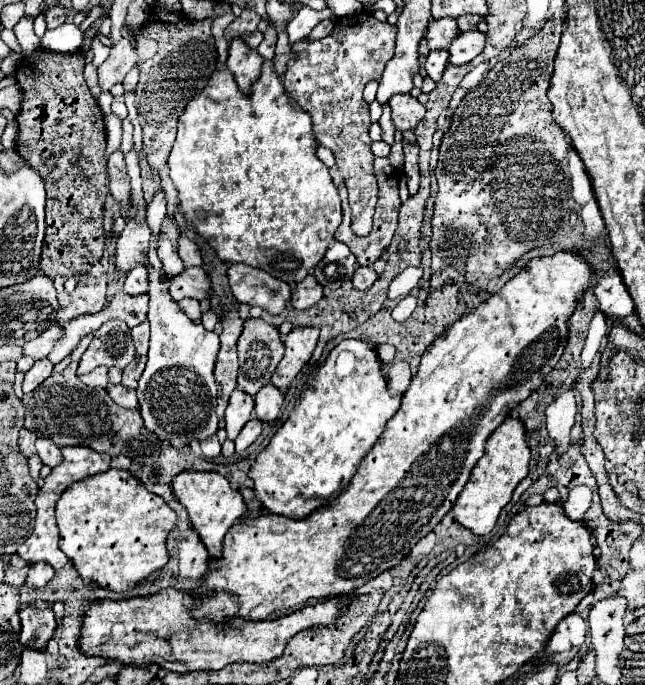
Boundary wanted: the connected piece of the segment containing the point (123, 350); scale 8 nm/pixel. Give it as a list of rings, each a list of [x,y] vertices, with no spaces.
[[[110,320],[102,324],[94,332],[94,340],[84,352],[80,364],[78,364],[78,376],[88,374],[96,370],[98,366],[106,368],[126,368],[134,360],[134,344],[130,336],[130,328],[126,322],[120,320]]]

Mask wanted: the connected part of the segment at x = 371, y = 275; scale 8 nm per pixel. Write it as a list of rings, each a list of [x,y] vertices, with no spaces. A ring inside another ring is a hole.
[[[366,266],[366,268],[356,268],[356,272],[354,272],[354,278],[352,278],[352,284],[354,284],[354,288],[356,290],[368,290],[372,284],[374,284],[374,280],[378,278],[378,274],[374,272],[374,268],[370,268],[370,266]]]

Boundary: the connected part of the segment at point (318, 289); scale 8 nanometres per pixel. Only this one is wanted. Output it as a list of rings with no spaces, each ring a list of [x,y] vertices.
[[[306,276],[306,280],[302,280],[292,292],[292,306],[296,310],[306,310],[314,306],[316,302],[320,302],[322,296],[324,294],[322,294],[322,286],[318,284],[318,280],[314,276]]]

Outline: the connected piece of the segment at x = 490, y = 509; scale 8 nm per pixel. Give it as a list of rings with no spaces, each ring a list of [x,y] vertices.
[[[506,416],[506,420],[488,438],[484,456],[474,466],[466,488],[458,494],[458,500],[452,508],[454,520],[470,528],[474,534],[488,534],[496,526],[502,508],[510,502],[514,488],[528,476],[528,462],[530,462],[530,448],[526,428],[520,418]]]

